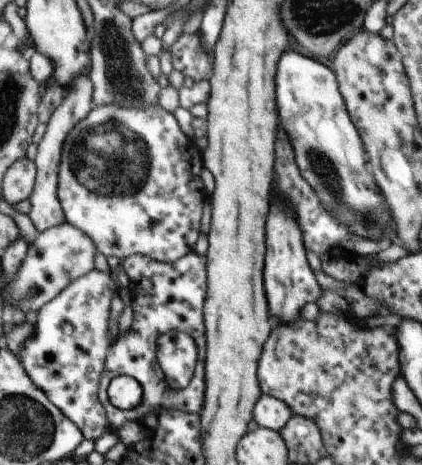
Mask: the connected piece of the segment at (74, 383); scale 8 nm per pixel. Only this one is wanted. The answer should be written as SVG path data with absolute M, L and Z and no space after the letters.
M97 269L74 280L38 312L34 334L20 348L18 357L32 382L48 400L80 428L88 440L108 430L106 411L98 398L99 382L110 342L110 304L120 287L110 274Z

